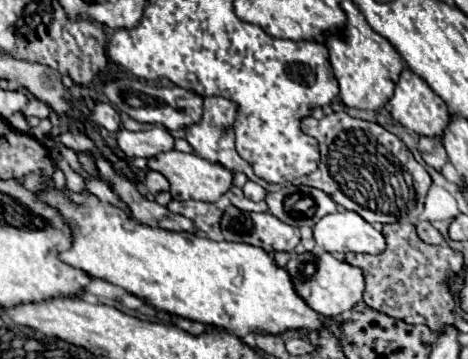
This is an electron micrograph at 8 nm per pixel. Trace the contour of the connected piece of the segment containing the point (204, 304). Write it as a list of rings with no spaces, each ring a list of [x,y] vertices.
[[[50,180],[50,188],[38,192],[40,200],[58,208],[60,214],[72,224],[74,244],[70,250],[60,254],[60,260],[88,272],[92,278],[108,280],[140,298],[144,298],[150,306],[188,318],[192,322],[200,322],[206,326],[222,328],[238,338],[262,332],[280,336],[282,332],[322,332],[326,330],[326,320],[314,312],[302,298],[298,298],[294,284],[290,282],[290,274],[286,268],[276,266],[272,254],[262,248],[254,248],[244,242],[214,242],[204,236],[196,236],[190,232],[168,232],[160,228],[150,228],[126,212],[111,204],[102,204],[94,194],[70,194],[68,188],[64,192],[56,192]]]

